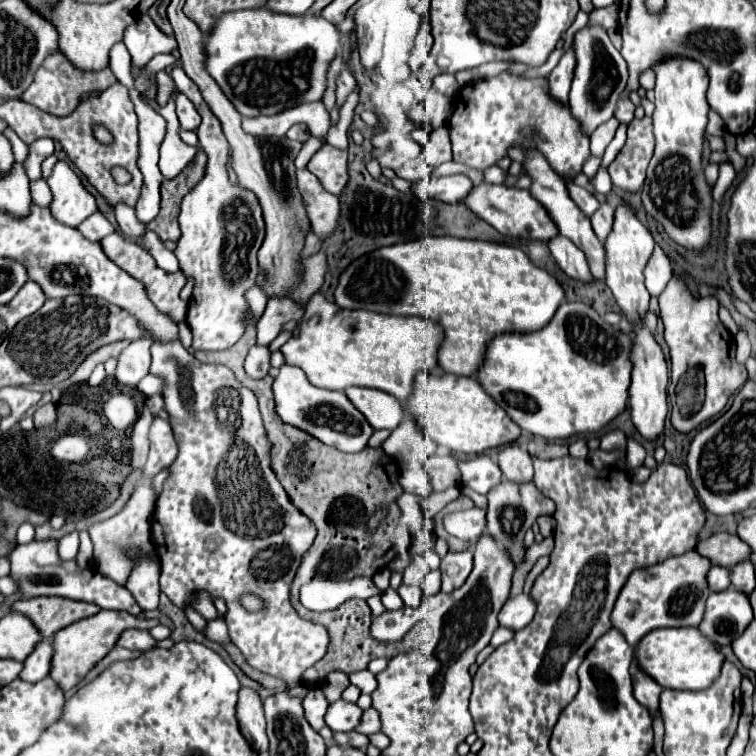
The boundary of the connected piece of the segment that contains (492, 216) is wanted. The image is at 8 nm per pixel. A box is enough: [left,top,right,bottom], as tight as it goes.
[464,184,558,242]

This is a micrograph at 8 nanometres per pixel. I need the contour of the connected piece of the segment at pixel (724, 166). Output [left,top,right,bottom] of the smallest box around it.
[714,162,736,204]

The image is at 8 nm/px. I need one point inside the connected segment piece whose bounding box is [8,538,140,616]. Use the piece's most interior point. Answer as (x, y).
(38, 570)

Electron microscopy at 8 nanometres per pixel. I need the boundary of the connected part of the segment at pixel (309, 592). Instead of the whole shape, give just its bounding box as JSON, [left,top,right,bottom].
[300,576,380,612]

